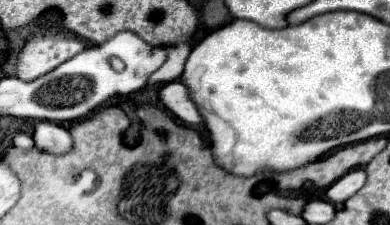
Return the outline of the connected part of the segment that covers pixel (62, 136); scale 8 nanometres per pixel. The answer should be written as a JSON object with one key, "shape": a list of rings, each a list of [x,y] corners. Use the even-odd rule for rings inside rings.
{"shape":[[[36,122],[32,138],[36,148],[48,154],[68,154],[74,148],[70,132],[54,122]]]}

